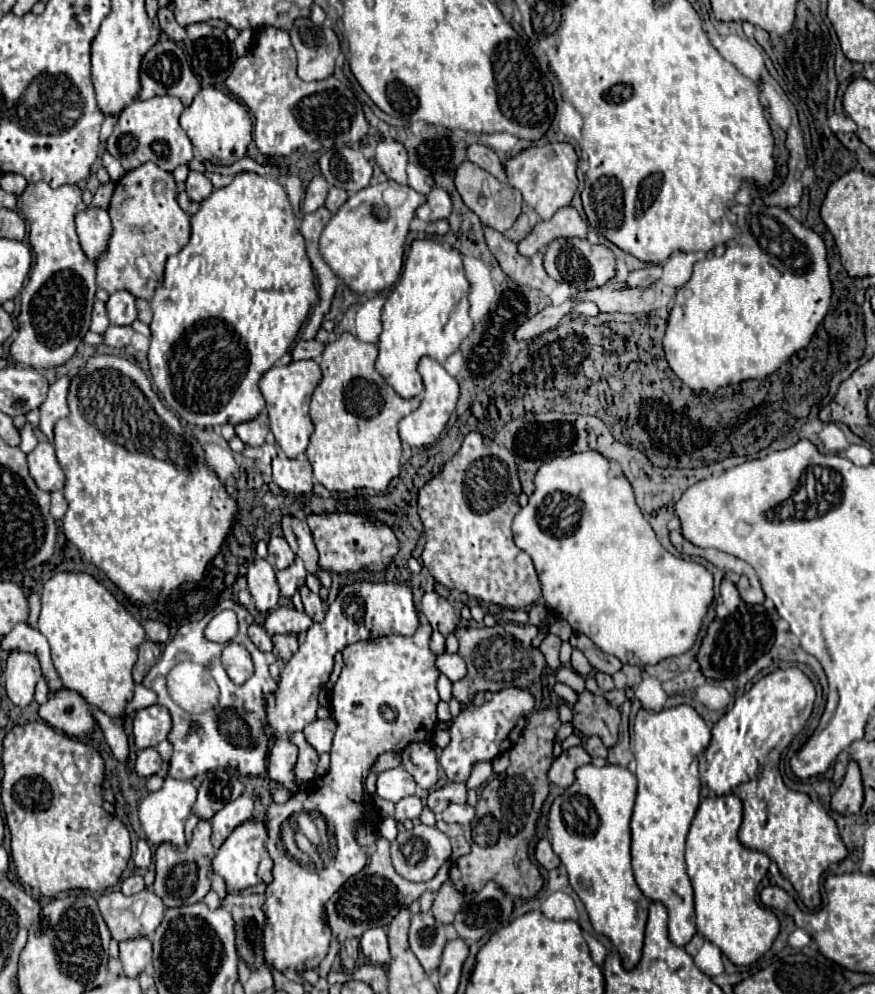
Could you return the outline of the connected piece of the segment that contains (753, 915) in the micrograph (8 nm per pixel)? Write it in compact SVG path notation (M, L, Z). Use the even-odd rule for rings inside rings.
M737 795L705 797L687 835L687 875L695 889L697 933L715 943L735 965L749 965L771 949L779 921L771 909L757 903L755 891L769 869L765 853L747 849L737 839L741 825L741 799Z

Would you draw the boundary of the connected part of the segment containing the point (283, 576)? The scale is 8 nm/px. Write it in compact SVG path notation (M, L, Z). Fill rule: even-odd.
M295 557L295 561L283 569L283 571L277 571L277 581L279 581L279 587L281 587L281 595L283 597L293 597L293 593L305 585L305 565L301 563L301 559Z

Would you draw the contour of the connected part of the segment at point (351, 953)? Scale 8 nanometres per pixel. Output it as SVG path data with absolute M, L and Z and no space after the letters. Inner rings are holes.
M379 837L377 845L375 845L375 853L371 855L369 863L353 879L347 879L345 885L325 905L327 923L329 923L331 931L333 931L333 935L339 939L341 967L345 971L351 971L355 967L357 953L359 953L359 939L361 939L363 931L367 931L371 927L371 921L373 921L373 927L389 925L391 919L397 915L401 905L411 905L415 899L419 899L419 895L425 889L437 891L443 885L443 881L449 877L449 867L451 867L451 863L445 863L437 871L437 877L431 879L431 883L413 883L413 881L407 881L401 875L397 875L397 871L391 865L391 859L389 859L389 841L385 837Z

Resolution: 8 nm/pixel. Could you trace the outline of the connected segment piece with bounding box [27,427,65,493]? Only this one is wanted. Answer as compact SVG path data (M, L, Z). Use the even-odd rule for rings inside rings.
M33 427L37 435L37 447L27 455L29 473L43 491L61 491L65 485L65 475L57 463L57 457L53 453L53 443L41 435L39 427Z

